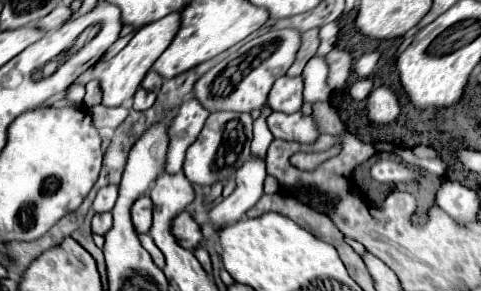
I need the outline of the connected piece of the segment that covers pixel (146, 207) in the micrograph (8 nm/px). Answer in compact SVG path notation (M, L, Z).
M141 196L133 202L131 220L133 220L133 228L139 234L149 232L149 226L151 226L151 198L149 196Z

